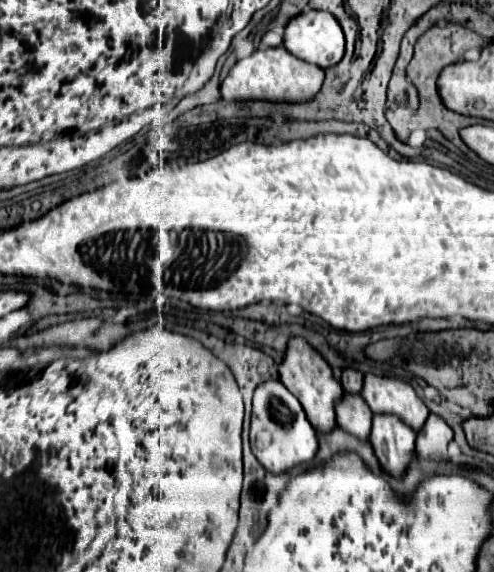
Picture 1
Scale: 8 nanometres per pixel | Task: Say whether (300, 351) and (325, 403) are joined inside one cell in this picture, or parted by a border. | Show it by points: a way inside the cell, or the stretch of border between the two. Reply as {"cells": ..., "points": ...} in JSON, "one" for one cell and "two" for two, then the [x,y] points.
{"cells":"one","points":[[326,397]]}

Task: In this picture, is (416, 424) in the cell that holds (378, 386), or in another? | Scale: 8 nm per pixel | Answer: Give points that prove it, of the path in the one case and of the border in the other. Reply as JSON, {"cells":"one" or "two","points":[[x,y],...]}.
{"cells":"one","points":[[393,389]]}

